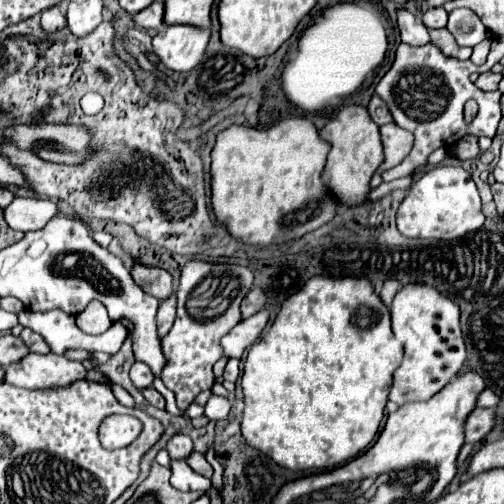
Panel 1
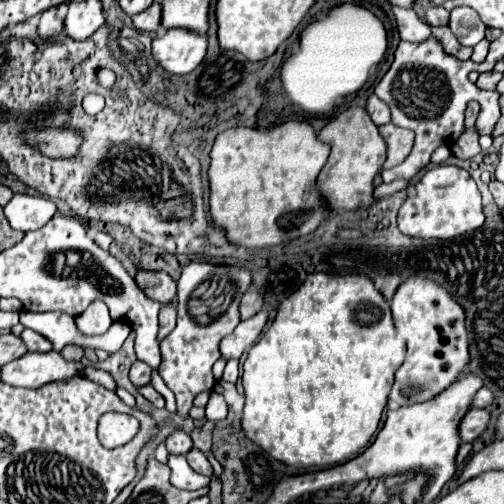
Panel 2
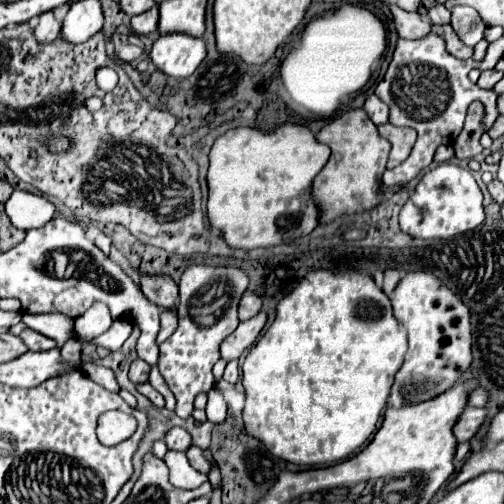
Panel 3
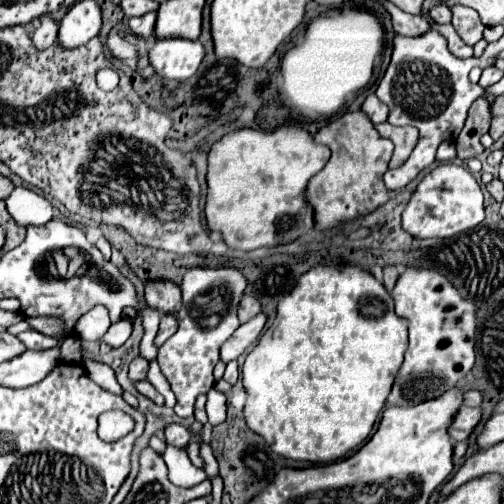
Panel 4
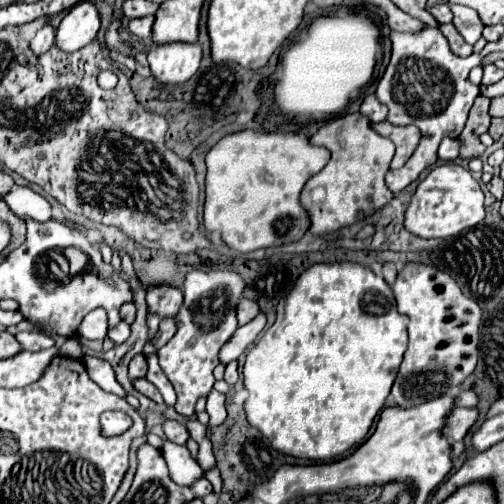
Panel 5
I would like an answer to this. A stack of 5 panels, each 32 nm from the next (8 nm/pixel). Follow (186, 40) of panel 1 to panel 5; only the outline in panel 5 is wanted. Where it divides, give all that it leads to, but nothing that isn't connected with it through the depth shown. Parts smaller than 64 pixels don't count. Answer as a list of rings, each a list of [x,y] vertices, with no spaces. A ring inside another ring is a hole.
[[[166,42],[148,50],[152,74],[162,84],[182,84],[198,70],[202,46],[198,42]]]

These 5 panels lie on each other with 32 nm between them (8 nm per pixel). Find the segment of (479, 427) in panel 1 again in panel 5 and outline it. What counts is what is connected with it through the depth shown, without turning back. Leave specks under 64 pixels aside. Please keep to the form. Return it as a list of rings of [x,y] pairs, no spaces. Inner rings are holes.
[[[454,408],[452,416],[448,416],[448,424],[444,426],[444,436],[448,436],[450,442],[464,440],[468,430],[478,420],[478,408]]]

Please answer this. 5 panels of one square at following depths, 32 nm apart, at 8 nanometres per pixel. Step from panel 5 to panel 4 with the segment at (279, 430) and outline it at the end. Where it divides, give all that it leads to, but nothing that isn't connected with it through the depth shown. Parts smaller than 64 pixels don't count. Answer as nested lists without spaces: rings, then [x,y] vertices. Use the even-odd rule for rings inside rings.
[[[314,266],[304,276],[300,276],[296,288],[278,302],[278,314],[276,314],[274,324],[264,332],[264,336],[258,340],[258,344],[246,356],[246,362],[242,366],[242,384],[244,384],[244,390],[248,394],[246,406],[244,406],[244,420],[254,434],[262,436],[268,442],[268,446],[284,458],[298,460],[298,462],[312,462],[312,464],[338,462],[338,460],[346,458],[352,450],[360,448],[368,440],[368,436],[378,420],[378,414],[386,404],[394,376],[402,364],[406,346],[408,346],[408,334],[404,332],[404,320],[400,320],[394,314],[390,294],[370,272],[366,272],[358,266],[342,266],[342,268]]]

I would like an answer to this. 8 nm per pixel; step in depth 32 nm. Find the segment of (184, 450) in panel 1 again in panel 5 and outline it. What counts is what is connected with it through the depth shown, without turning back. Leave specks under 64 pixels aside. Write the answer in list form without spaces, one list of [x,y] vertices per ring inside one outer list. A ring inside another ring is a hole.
[[[176,420],[164,424],[164,434],[166,434],[166,438],[168,438],[170,442],[174,442],[174,444],[186,444],[186,440],[190,438],[186,426],[180,424],[180,422],[176,422]]]

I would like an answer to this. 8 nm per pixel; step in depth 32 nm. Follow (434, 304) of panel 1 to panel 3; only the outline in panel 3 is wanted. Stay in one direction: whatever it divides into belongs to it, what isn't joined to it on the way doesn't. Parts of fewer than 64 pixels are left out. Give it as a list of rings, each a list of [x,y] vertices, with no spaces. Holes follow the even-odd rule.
[[[428,272],[406,274],[390,296],[394,318],[400,320],[408,334],[408,352],[402,368],[396,374],[388,404],[404,406],[430,400],[454,386],[472,364],[472,348],[476,328],[470,324],[470,308],[456,292],[446,288]]]

